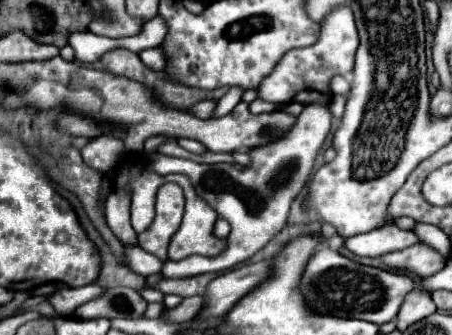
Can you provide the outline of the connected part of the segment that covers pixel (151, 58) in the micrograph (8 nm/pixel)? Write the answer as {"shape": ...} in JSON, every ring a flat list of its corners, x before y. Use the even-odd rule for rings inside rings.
{"shape":[[153,47,153,49,145,49,139,53,141,61,145,67,153,69,153,71,161,71,165,67,165,57,163,57,163,51,159,47]]}

